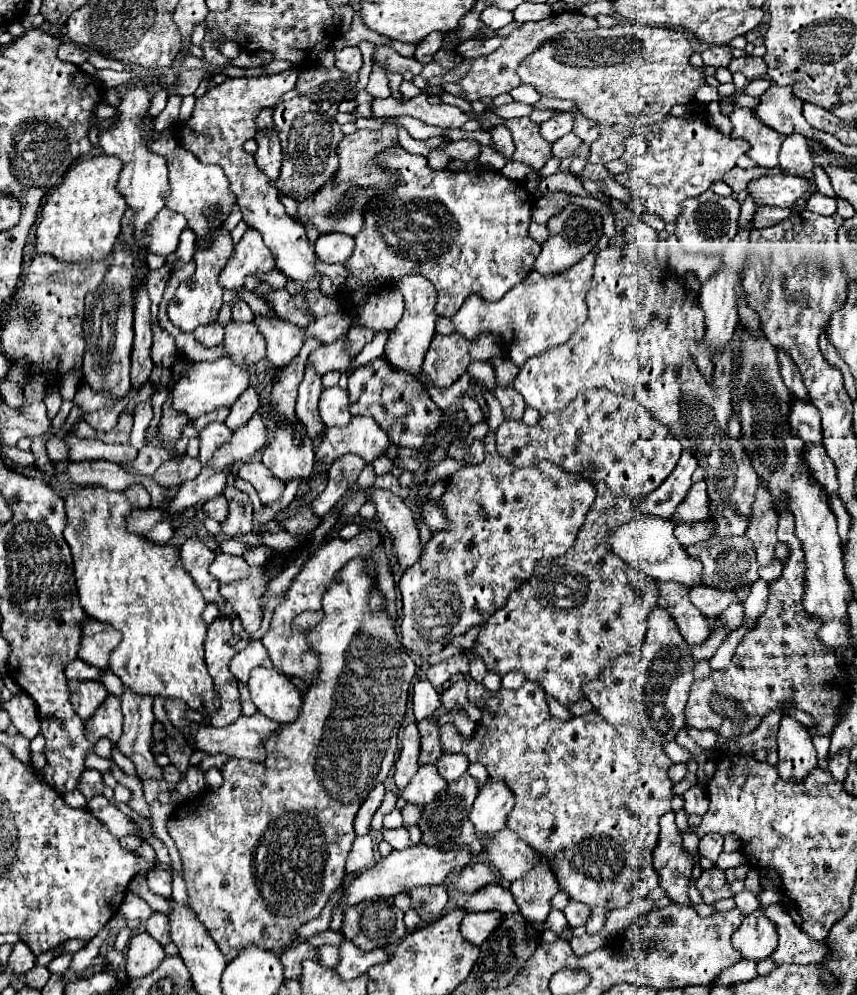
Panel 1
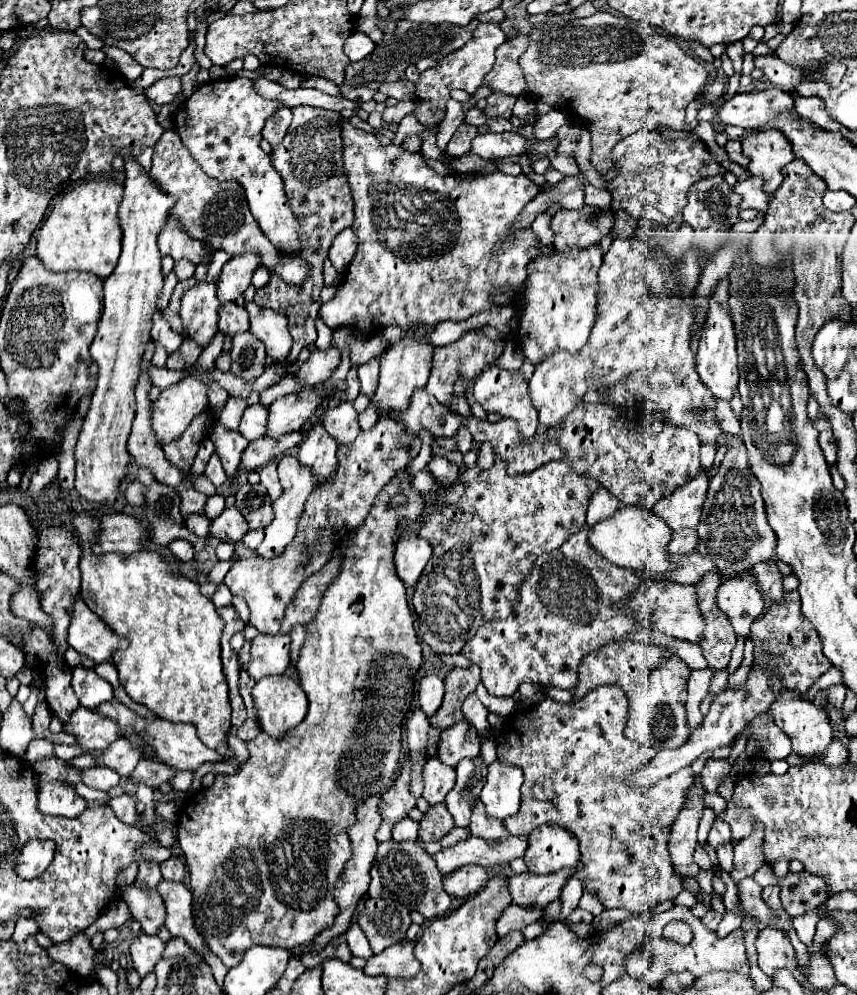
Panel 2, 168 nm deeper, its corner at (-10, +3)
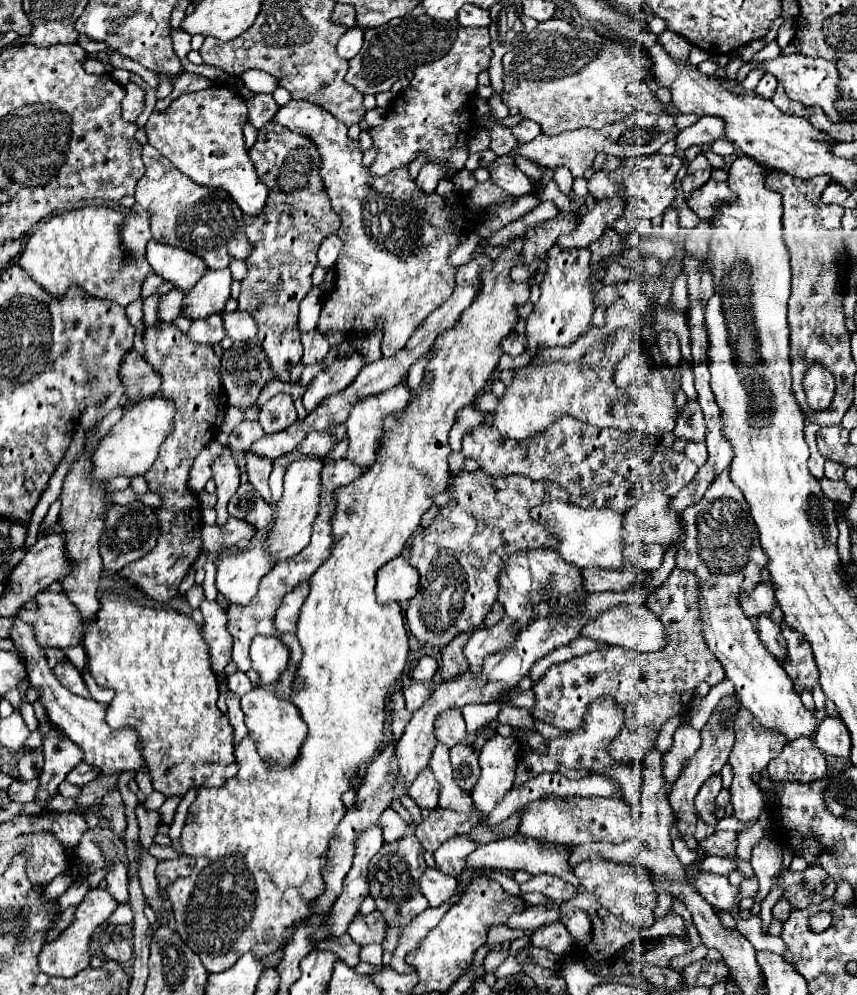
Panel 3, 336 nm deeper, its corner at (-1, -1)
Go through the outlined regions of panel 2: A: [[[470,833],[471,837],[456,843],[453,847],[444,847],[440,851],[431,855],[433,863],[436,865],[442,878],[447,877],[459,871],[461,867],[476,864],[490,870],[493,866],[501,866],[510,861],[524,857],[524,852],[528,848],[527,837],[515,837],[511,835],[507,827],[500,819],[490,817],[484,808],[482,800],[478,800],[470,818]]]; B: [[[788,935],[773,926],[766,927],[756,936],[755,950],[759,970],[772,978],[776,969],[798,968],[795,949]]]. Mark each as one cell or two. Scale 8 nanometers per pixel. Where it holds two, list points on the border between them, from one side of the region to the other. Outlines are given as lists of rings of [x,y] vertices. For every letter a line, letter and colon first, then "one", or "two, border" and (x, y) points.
A: two, border (472, 836), (496, 841), (505, 841), (512, 836)
B: one

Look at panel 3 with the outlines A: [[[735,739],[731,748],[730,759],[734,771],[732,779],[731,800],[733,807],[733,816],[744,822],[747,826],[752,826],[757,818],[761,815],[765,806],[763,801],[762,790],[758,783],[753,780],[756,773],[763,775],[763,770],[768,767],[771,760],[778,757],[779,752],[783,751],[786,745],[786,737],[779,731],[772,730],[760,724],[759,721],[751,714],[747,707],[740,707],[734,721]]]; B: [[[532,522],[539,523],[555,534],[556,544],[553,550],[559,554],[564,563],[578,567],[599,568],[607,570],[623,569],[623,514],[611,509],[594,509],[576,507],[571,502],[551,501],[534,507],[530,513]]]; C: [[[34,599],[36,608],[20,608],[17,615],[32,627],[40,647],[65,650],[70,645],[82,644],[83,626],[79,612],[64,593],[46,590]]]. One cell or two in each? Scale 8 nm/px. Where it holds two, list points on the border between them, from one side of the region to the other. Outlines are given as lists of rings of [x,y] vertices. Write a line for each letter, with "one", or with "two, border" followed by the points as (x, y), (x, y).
A: one
B: one
C: one

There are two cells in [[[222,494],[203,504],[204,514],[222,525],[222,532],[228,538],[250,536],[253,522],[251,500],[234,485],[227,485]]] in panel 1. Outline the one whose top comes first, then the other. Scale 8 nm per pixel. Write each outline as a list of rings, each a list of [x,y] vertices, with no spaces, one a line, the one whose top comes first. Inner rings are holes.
[[[227,485],[222,494],[229,505],[226,521],[221,524],[223,534],[228,538],[250,536],[253,522],[251,500],[245,492],[238,490],[234,485]]]
[[[223,495],[219,498],[213,498],[210,501],[205,502],[203,505],[203,512],[206,517],[211,518],[220,525],[226,521],[226,517],[229,513],[229,505]]]

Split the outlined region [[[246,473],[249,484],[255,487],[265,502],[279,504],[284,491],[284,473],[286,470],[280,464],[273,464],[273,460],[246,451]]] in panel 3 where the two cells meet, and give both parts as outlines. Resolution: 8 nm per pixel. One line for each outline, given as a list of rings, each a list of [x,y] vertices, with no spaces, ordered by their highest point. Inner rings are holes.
[[[250,450],[246,451],[245,461],[247,463],[246,473],[249,484],[255,487],[265,502],[272,502],[272,496],[269,488],[269,479],[272,473],[273,460],[267,457],[256,455]]]
[[[280,464],[272,465],[272,473],[269,479],[269,488],[273,504],[279,504],[284,491],[284,473],[286,470]]]

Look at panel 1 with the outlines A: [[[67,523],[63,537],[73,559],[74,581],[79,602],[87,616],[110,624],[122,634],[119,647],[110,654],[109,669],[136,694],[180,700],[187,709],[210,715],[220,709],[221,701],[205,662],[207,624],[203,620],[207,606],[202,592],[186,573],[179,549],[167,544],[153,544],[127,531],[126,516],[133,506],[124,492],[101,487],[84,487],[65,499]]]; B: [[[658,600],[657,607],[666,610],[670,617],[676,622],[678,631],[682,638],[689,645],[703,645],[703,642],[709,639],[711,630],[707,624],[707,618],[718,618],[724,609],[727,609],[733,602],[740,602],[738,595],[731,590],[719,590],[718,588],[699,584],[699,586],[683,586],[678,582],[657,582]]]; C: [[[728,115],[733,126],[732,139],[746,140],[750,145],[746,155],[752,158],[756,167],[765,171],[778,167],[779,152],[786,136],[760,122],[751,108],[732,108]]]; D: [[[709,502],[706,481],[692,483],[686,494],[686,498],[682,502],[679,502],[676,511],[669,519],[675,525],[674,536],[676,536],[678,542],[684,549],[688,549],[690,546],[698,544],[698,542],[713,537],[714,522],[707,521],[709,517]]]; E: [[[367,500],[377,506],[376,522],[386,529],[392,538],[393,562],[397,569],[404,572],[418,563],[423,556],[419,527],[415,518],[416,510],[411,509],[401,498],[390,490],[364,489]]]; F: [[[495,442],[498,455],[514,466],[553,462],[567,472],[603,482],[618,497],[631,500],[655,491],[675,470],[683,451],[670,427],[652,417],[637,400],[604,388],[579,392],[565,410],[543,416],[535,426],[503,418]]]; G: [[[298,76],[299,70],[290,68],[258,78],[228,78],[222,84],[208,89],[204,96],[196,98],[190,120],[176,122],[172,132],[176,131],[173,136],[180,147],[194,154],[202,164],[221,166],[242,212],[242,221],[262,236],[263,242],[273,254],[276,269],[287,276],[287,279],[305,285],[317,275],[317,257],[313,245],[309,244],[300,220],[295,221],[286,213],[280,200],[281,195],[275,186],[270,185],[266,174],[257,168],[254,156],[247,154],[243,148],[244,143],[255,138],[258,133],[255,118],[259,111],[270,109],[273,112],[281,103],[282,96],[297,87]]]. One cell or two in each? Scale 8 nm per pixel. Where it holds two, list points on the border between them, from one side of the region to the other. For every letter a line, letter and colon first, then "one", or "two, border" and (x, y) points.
A: one
B: two, border (691, 587), (688, 593), (691, 603), (707, 617)
C: one
D: two, border (706, 521), (677, 523), (675, 525)
E: one
F: one
G: one

